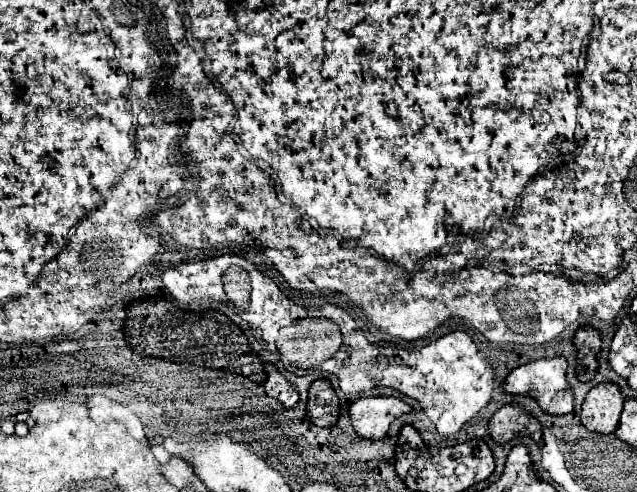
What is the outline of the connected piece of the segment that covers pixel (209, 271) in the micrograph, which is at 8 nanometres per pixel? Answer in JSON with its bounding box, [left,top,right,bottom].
[159,253,235,305]

